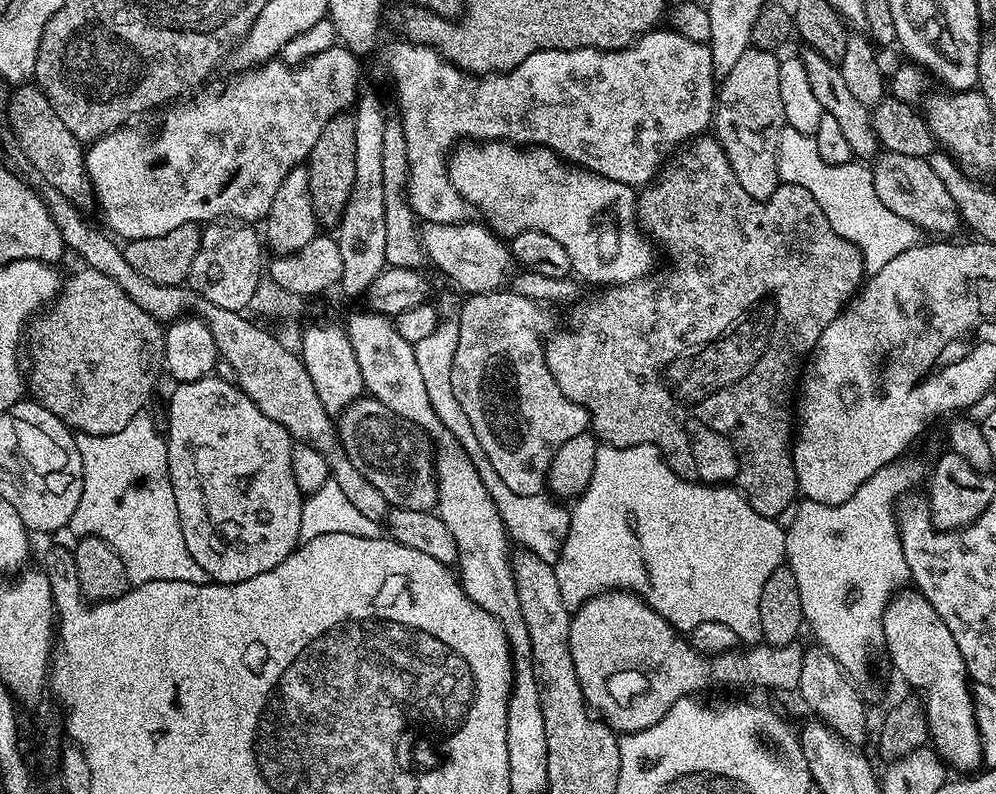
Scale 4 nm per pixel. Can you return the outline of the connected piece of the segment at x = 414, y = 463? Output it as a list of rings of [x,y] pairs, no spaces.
[[[361,398],[347,404],[338,416],[341,446],[355,469],[382,494],[392,508],[426,512],[436,506],[434,445],[414,422],[398,418],[382,402]]]

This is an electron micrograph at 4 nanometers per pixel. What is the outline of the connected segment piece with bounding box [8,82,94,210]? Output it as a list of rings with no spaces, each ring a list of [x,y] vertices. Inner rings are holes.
[[[25,82],[15,89],[8,100],[8,124],[16,135],[15,143],[24,152],[31,164],[31,171],[40,175],[43,183],[64,195],[80,210],[92,208],[94,193],[92,183],[84,169],[85,145],[62,123],[62,118],[54,114],[54,106],[44,97],[39,87]]]

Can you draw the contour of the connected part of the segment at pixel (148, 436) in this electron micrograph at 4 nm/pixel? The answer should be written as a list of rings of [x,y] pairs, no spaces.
[[[149,411],[139,412],[112,435],[79,433],[78,452],[82,454],[83,490],[69,524],[75,537],[102,537],[114,548],[126,566],[131,585],[152,581],[209,583],[206,570],[186,548],[178,520],[174,490],[170,485],[168,445],[158,432]]]

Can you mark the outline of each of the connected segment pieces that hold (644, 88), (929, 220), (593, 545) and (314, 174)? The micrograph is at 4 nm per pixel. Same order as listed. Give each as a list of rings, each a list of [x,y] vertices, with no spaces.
[[[653,30],[637,38],[628,48],[620,48],[616,52],[599,52],[597,48],[575,48],[574,50],[538,50],[538,54],[530,54],[526,62],[518,62],[506,73],[491,76],[474,76],[455,68],[439,51],[428,48],[424,44],[403,42],[388,52],[388,72],[396,83],[396,104],[400,107],[398,119],[406,134],[406,154],[408,155],[408,186],[406,195],[408,205],[421,221],[429,224],[458,224],[469,215],[470,209],[466,201],[454,190],[448,177],[448,157],[457,142],[487,142],[498,140],[511,142],[517,146],[539,146],[548,148],[557,156],[581,167],[589,172],[605,176],[614,182],[628,184],[637,190],[653,183],[660,175],[660,169],[666,158],[677,150],[683,149],[693,138],[703,136],[713,123],[714,105],[717,102],[718,80],[712,71],[712,50],[708,44],[690,42],[690,38],[682,38],[682,34],[671,30]]]
[[[881,151],[875,157],[874,163],[871,165],[873,174],[873,184],[878,196],[882,200],[883,206],[887,210],[892,210],[900,219],[913,223],[919,228],[921,233],[937,232],[937,237],[948,238],[956,227],[961,227],[961,209],[958,207],[958,200],[948,193],[948,188],[944,185],[944,180],[928,165],[929,161],[925,158],[909,158],[906,154],[894,154],[893,152]]]
[[[600,444],[594,454],[594,474],[585,490],[575,503],[571,505],[570,530],[566,534],[566,542],[560,551],[560,557],[554,565],[556,577],[558,578],[558,590],[562,594],[562,602],[569,608],[575,610],[580,608],[591,596],[597,596],[599,592],[610,592],[623,590],[633,592],[635,596],[647,602],[649,606],[666,622],[670,622],[673,628],[681,634],[691,634],[695,628],[702,626],[702,622],[722,622],[722,626],[730,626],[734,630],[737,641],[748,646],[755,646],[762,640],[762,622],[760,621],[760,603],[762,602],[762,586],[766,586],[766,578],[774,574],[785,563],[786,538],[785,529],[780,528],[781,521],[771,516],[758,514],[746,502],[742,493],[737,492],[731,486],[713,486],[701,484],[690,480],[684,480],[674,475],[667,460],[660,454],[660,449],[652,444],[642,446],[626,446],[615,448],[609,444]]]
[[[341,114],[330,118],[326,126],[322,126],[322,134],[318,134],[318,142],[314,142],[314,150],[310,150],[306,161],[308,170],[308,193],[314,206],[314,214],[321,225],[328,230],[339,225],[344,207],[348,201],[348,191],[354,182],[354,122],[355,115]]]

